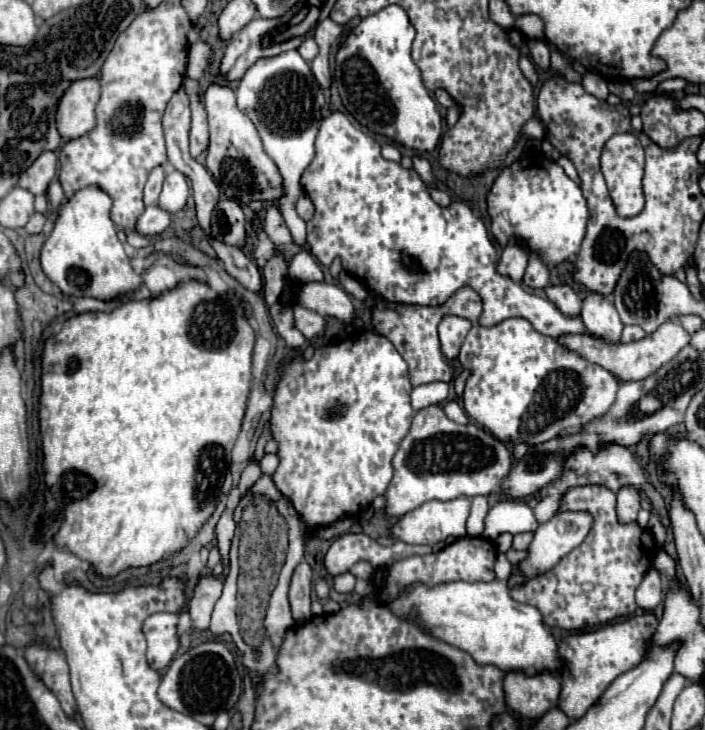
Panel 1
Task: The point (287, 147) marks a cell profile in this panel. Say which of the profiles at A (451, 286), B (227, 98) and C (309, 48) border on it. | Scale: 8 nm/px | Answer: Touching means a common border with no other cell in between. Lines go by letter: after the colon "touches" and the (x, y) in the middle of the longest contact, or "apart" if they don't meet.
A: touches (313, 158)
B: touches (261, 143)
C: touches (302, 57)

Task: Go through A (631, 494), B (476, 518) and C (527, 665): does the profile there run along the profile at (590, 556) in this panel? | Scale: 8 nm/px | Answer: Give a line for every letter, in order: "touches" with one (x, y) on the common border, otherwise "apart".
A: touches (617, 512)
B: apart
C: touches (529, 605)

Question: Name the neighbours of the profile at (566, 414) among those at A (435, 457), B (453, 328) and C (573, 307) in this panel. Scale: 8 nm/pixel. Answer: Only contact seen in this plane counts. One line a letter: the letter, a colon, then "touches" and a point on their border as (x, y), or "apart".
A: touches (491, 432)
B: touches (462, 343)
C: apart

